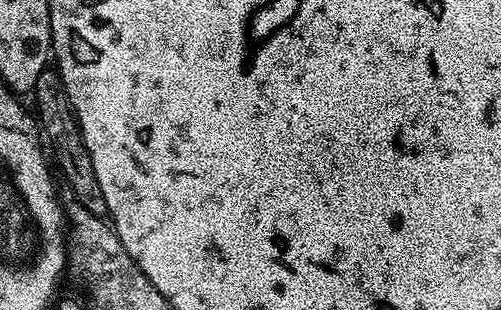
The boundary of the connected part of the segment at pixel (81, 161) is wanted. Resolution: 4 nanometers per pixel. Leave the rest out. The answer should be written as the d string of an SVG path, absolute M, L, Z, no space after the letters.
M46 68L42 71L42 75L38 75L38 83L34 83L31 96L36 97L35 116L46 138L47 148L54 158L55 168L58 173L60 168L61 175L68 180L68 185L72 188L69 189L71 196L75 197L78 203L82 203L82 207L93 213L95 217L104 217L108 211L106 199L102 195L102 187L98 187L98 175L94 175L94 163L84 146L80 125L76 122L76 113L72 109L68 92L55 68Z

